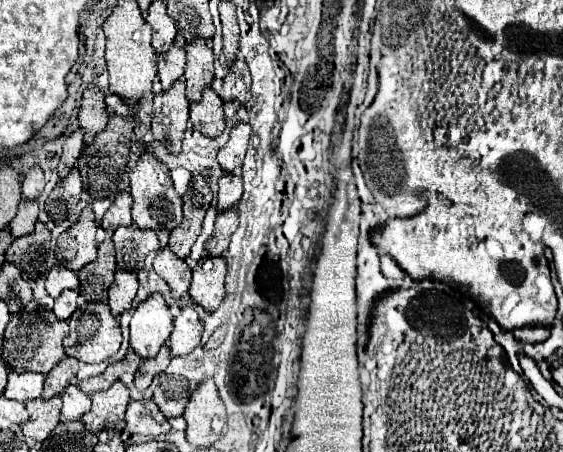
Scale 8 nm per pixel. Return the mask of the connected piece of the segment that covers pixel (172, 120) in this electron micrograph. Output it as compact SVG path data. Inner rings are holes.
M178 80L168 92L162 92L154 98L152 114L152 134L168 152L180 154L182 134L188 124L190 102L184 94L184 82Z

